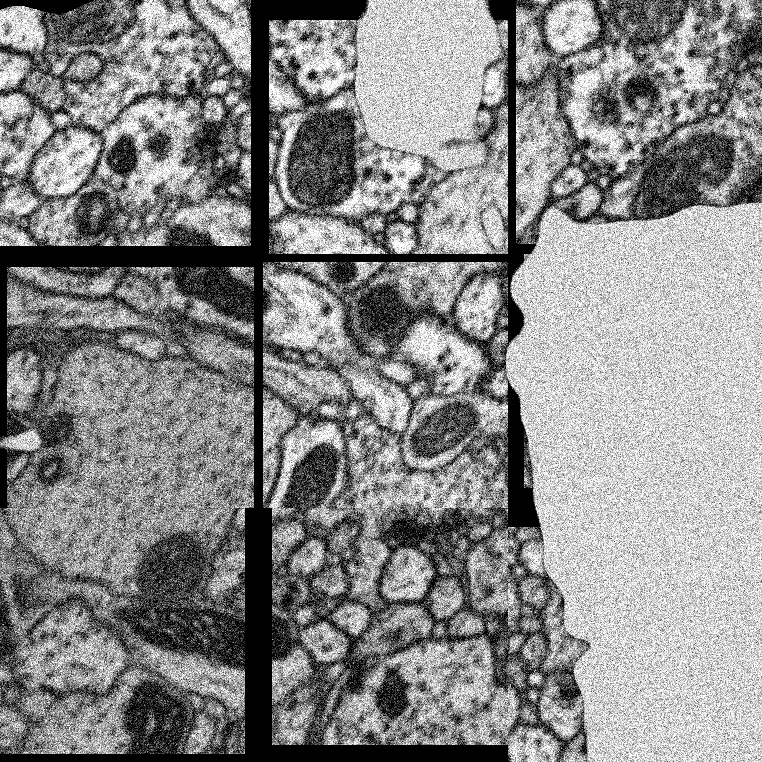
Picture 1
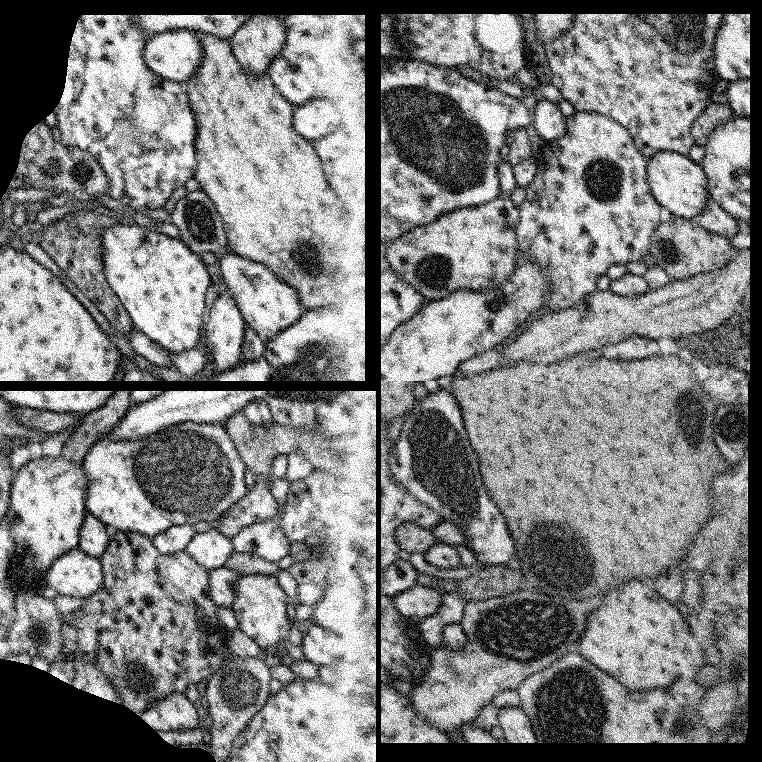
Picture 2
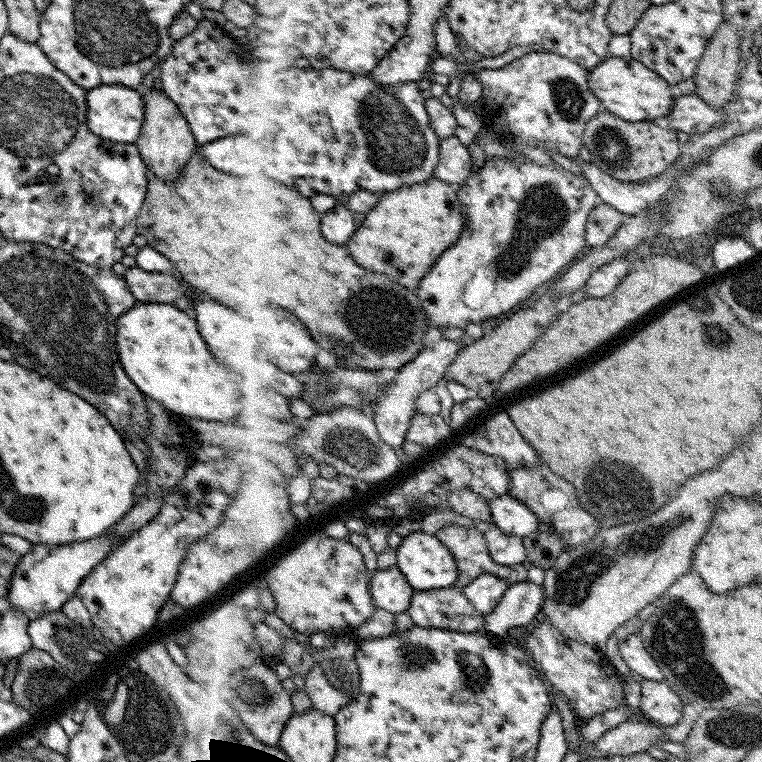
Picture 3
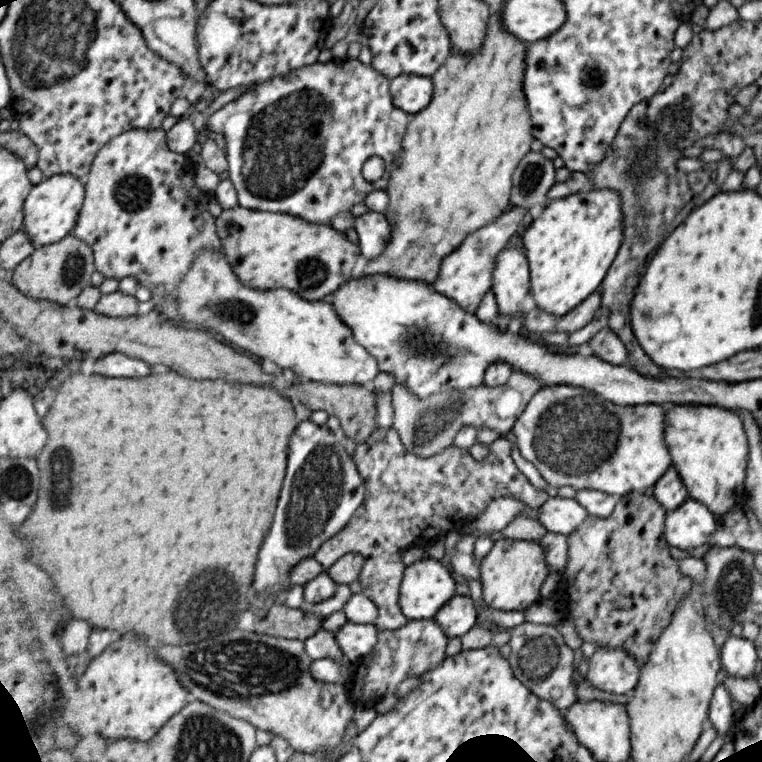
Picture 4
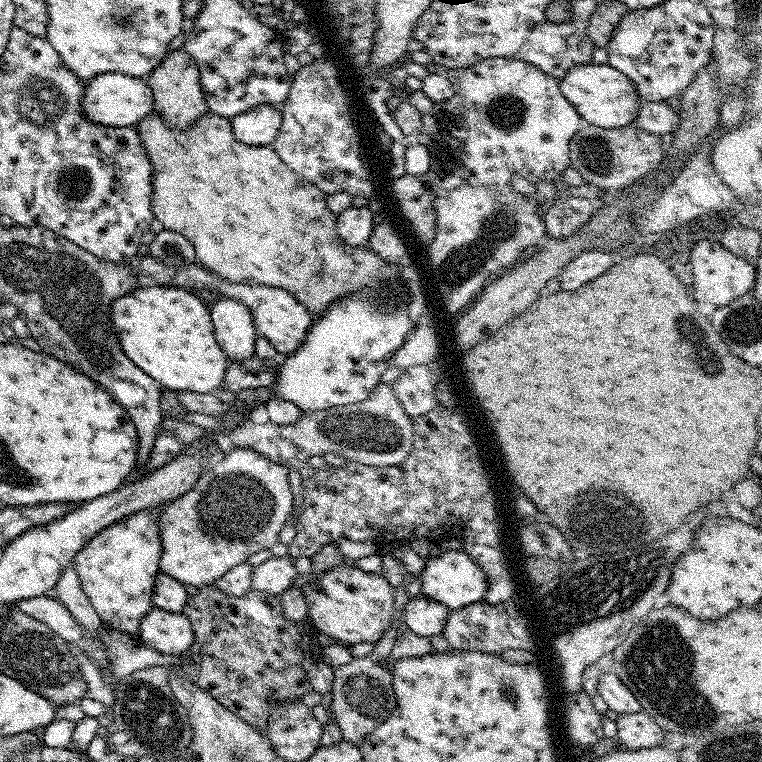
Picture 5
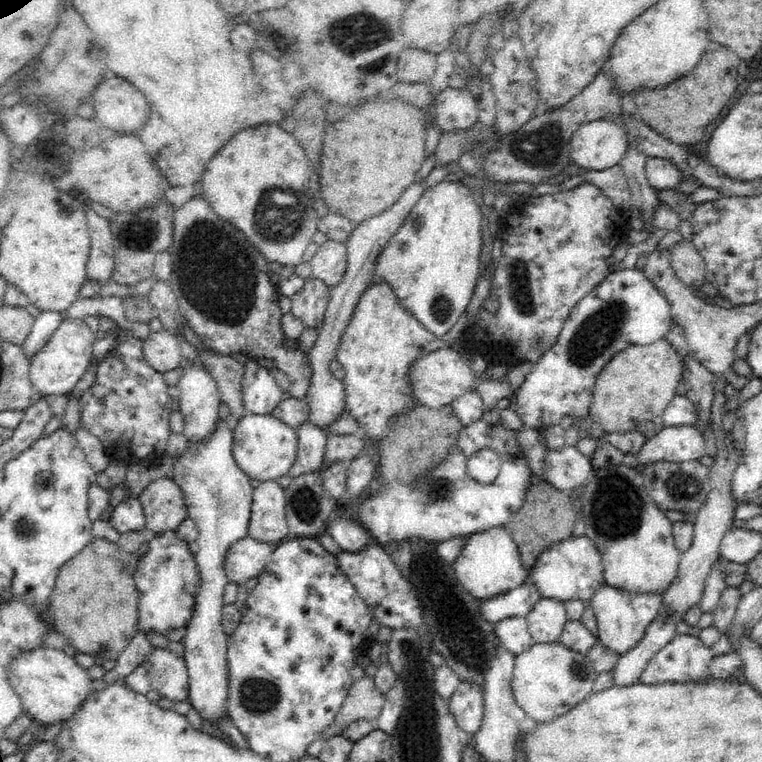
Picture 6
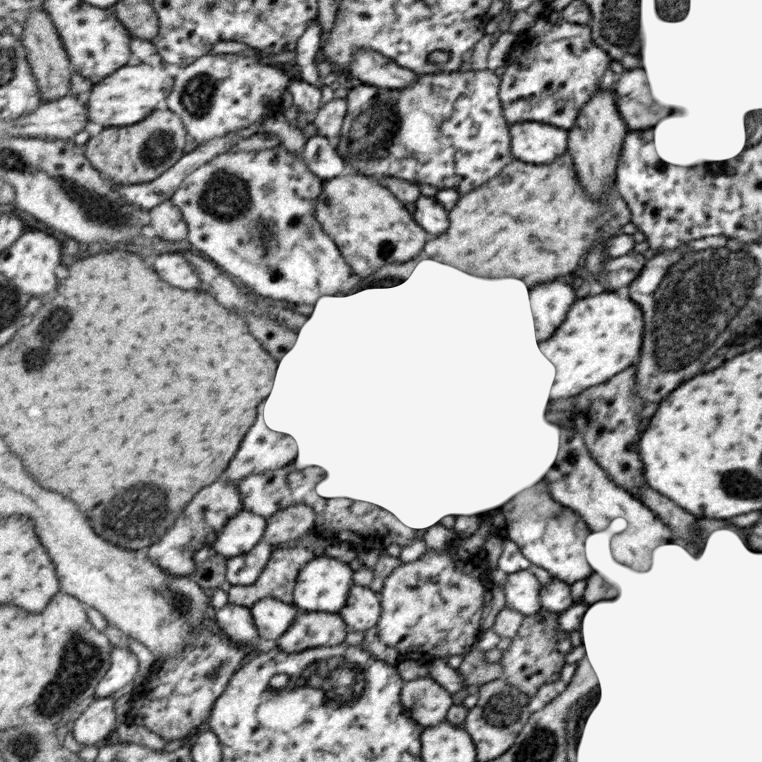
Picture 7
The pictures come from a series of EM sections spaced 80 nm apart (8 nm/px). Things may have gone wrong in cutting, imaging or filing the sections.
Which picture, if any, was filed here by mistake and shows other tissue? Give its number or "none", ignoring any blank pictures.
6

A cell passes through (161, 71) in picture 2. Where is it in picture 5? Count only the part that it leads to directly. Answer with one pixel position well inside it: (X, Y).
(111, 100)

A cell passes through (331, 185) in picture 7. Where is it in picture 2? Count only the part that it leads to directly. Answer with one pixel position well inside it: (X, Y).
(475, 250)

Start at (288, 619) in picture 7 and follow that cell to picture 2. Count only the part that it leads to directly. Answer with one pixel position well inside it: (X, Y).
(422, 602)

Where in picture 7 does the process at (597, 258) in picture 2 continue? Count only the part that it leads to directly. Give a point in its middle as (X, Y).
(221, 93)

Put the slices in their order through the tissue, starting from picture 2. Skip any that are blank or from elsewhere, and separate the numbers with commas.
2, 4, 5, 1, 3, 7

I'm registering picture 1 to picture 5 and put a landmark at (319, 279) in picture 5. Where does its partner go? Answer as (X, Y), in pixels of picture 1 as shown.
(439, 273)

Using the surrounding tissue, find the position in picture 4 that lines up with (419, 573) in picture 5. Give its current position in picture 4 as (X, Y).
(446, 569)

